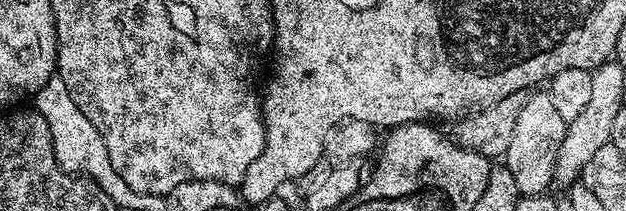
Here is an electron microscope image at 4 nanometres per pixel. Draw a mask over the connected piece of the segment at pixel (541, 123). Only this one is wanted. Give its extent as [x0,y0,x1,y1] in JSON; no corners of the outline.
[503,91,567,195]

